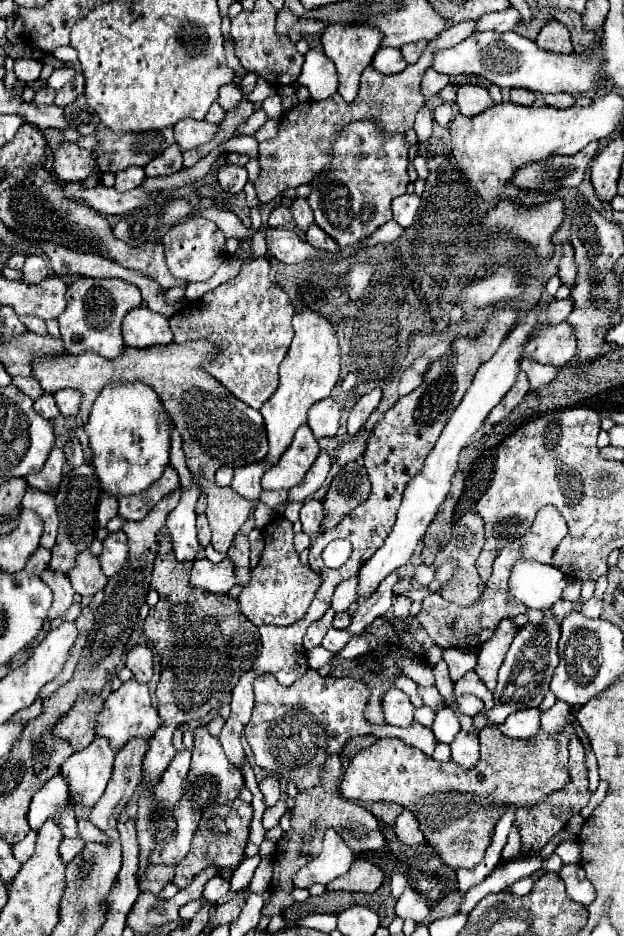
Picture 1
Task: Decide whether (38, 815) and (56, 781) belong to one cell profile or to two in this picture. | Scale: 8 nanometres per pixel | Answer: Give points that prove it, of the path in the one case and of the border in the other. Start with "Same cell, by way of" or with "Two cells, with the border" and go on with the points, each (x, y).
Same cell, by way of (51, 798)

